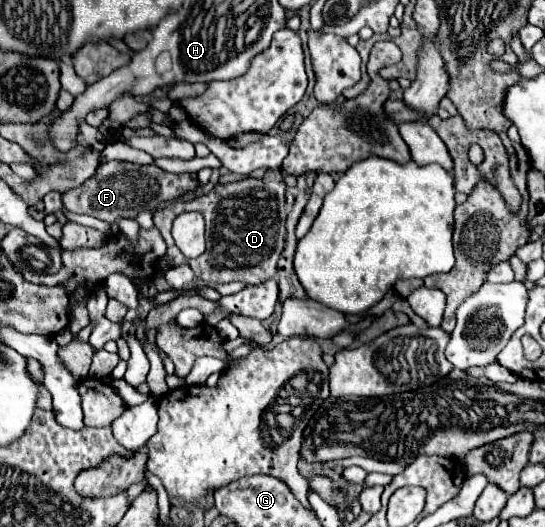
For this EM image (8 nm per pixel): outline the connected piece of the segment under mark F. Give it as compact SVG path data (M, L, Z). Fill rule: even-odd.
M101 162L99 170L93 178L89 178L85 184L61 194L61 200L69 212L89 214L89 216L95 216L105 222L115 222L121 216L135 218L141 210L153 212L155 210L153 206L157 206L161 202L171 202L171 200L179 198L181 194L185 194L187 190L195 188L197 184L199 182L191 174L169 174L161 168L157 168L155 164L139 166L139 164L131 164L131 162ZM125 174L133 174L133 182L129 182L129 176L125 178Z

